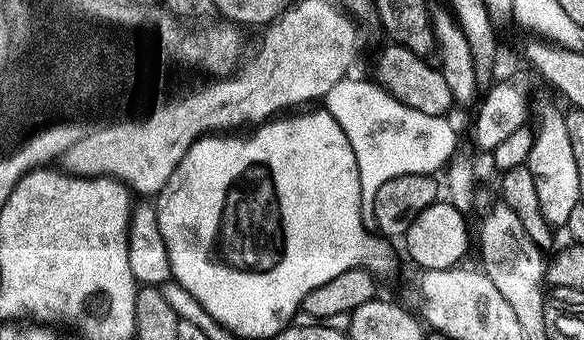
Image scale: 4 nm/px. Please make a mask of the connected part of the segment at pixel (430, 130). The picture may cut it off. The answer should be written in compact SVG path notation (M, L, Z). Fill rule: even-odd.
M346 78L331 90L327 97L327 103L329 103L327 110L333 115L335 122L339 122L343 134L347 134L355 150L361 175L361 202L362 205L371 206L383 184L391 182L392 179L402 178L403 175L437 174L439 170L441 172L459 151L459 145L457 145L457 132L449 125L448 119L417 113L415 109L401 104L377 82L368 84L365 80L353 79Z

